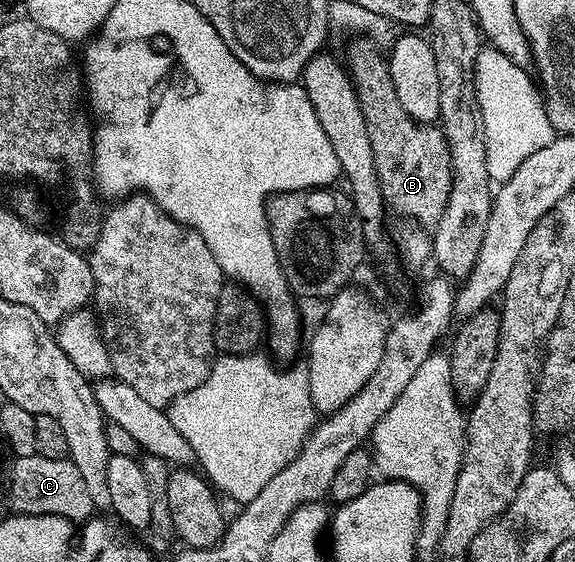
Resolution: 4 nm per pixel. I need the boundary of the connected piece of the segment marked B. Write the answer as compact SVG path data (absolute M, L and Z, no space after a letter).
M356 39L348 49L346 65L350 70L352 86L358 95L358 103L362 107L362 115L366 119L366 132L370 134L370 151L374 153L374 171L378 175L382 195L385 202L391 208L393 205L404 219L411 219L420 227L434 227L443 215L452 183L451 153L444 133L435 124L412 121L410 115L402 111L402 103L398 103L398 95L392 86L387 56L383 52L380 54L368 41L371 40Z

